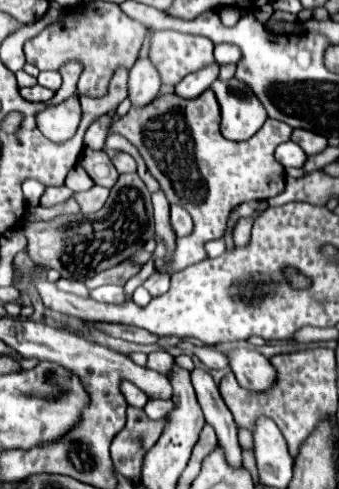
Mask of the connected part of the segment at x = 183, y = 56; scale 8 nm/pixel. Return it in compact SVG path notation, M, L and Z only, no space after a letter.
M151 32L149 58L157 66L163 84L177 84L183 76L215 62L213 42L203 36L179 32Z

